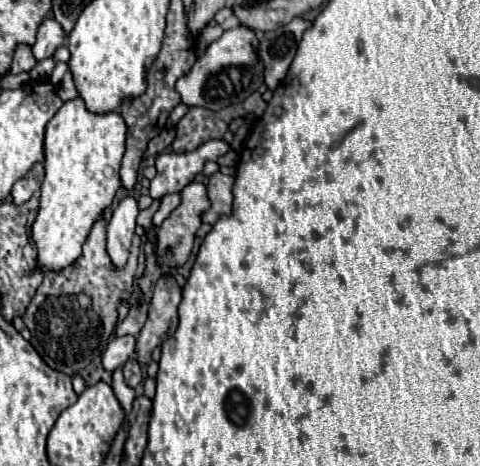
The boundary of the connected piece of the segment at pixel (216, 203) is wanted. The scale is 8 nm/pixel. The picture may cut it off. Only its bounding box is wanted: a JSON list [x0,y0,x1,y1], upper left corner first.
[201,171,233,223]

